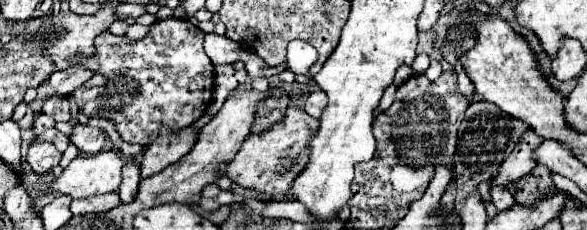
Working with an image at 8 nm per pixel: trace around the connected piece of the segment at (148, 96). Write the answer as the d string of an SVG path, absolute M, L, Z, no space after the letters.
M182 18L156 20L142 40L130 40L128 36L104 32L96 38L96 54L92 54L92 58L74 58L72 66L84 66L94 74L112 78L112 74L124 66L124 58L128 58L128 50L134 46L132 78L128 62L128 78L122 74L118 82L108 80L108 84L96 88L78 87L73 93L74 101L86 116L98 114L114 124L120 124L118 120L124 116L128 124L122 122L118 128L122 140L130 144L148 146L152 140L156 140L162 126L186 128L204 114L214 94L214 66L202 48L202 40L204 32L190 20Z

